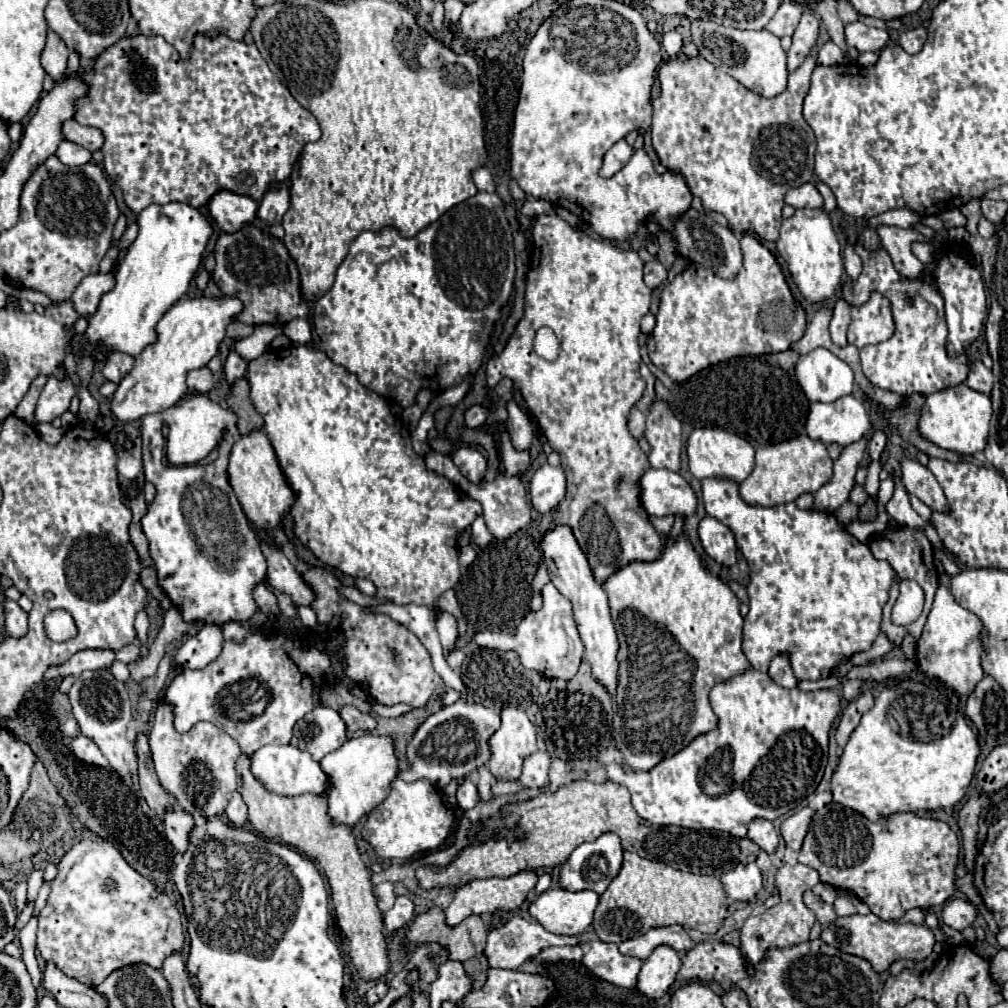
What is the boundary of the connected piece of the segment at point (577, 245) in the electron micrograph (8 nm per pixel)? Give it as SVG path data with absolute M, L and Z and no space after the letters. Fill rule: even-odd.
M546 214L546 216L538 216L536 218L536 224L532 228L532 240L533 240L533 257L531 258L530 269L528 276L526 276L526 296L524 296L524 316L522 320L518 322L514 334L510 336L508 344L504 346L504 350L500 354L494 354L490 360L488 360L488 366L486 366L486 384L488 388L494 388L502 378L510 378L514 382L514 386L522 392L530 412L534 414L534 418L538 420L540 428L544 430L546 438L548 438L548 444L552 446L552 450L556 450L562 458L562 466L564 466L564 472L566 472L566 478L568 478L568 490L566 490L566 498L558 504L556 512L554 512L554 522L556 524L566 524L572 528L580 548L584 550L588 562L590 562L590 568L594 572L594 578L602 584L612 572L616 572L618 568L626 566L628 562L632 560L644 560L644 562L650 562L650 560L656 560L662 552L662 540L658 536L658 532L652 528L652 524L648 522L648 514L644 512L644 508L640 506L640 488L638 488L638 478L642 476L642 472L646 472L650 468L648 464L648 458L646 454L642 452L642 448L638 446L638 442L630 436L628 428L626 428L626 418L628 418L628 412L630 408L638 402L638 398L642 396L644 392L644 380L640 378L640 344L638 344L638 336L640 336L640 318L644 314L648 314L650 310L650 298L652 298L652 290L644 284L642 280L642 260L640 256L634 252L634 250L626 250L626 248L620 248L608 240L596 240L596 238L590 238L586 232L582 230L576 230L572 228L568 222L564 222L560 216L556 214ZM540 326L550 326L556 336L564 342L564 350L560 354L560 358L554 362L552 368L546 368L546 360L538 358L534 352L532 352L532 338L534 338L534 332L540 328Z

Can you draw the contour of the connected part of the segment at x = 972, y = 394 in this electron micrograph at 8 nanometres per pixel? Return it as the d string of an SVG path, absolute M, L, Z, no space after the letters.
M958 384L956 388L926 396L926 402L920 412L918 430L920 430L922 438L936 444L938 448L954 450L962 456L972 456L972 454L984 450L984 446L986 446L990 416L992 416L990 396L976 392L976 390L968 388L966 384Z

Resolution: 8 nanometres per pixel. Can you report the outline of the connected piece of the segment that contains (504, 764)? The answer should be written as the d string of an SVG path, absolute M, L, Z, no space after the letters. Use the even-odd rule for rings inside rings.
M502 710L502 726L490 738L490 750L490 772L498 780L518 780L524 758L538 750L536 728L524 710Z

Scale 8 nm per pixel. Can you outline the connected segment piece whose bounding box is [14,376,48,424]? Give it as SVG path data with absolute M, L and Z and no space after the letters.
M38 376L34 382L32 382L32 386L30 386L30 390L28 390L28 394L22 398L22 402L18 404L18 408L16 408L16 416L18 418L22 418L22 420L26 420L28 424L34 424L34 412L36 412L36 404L38 404L38 396L40 396L40 392L42 392L42 388L46 386L46 376Z

